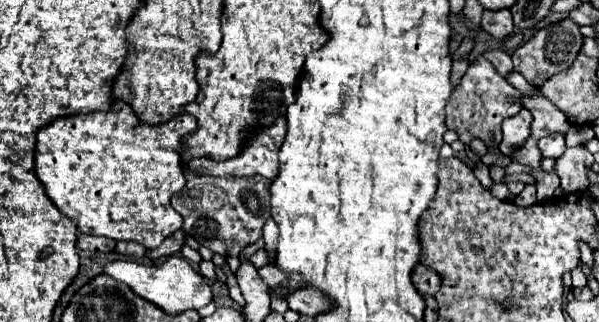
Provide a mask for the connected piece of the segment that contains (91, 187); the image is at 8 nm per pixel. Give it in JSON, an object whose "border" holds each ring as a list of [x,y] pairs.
{"border":[[[115,100],[109,110],[89,114],[59,116],[37,132],[35,174],[45,186],[47,196],[61,214],[71,218],[83,234],[107,236],[113,240],[135,240],[145,248],[157,248],[167,236],[183,226],[181,214],[171,208],[171,196],[185,186],[183,174],[183,138],[197,130],[195,116],[181,112],[165,124],[143,124],[131,108]]]}

